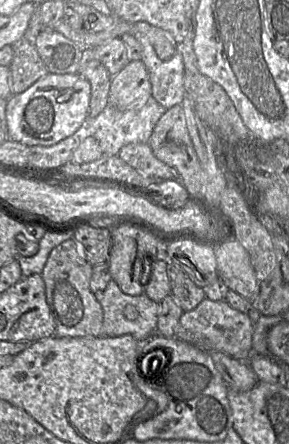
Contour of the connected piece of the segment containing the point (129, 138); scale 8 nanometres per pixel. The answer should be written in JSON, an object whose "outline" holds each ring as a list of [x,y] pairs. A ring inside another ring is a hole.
{"outline":[[[150,97],[139,110],[120,111],[115,106],[107,104],[95,118],[87,117],[76,133],[80,133],[80,141],[82,137],[93,136],[96,138],[103,155],[118,155],[121,148],[127,144],[148,143],[156,123],[165,111],[166,109],[153,97]]]}

